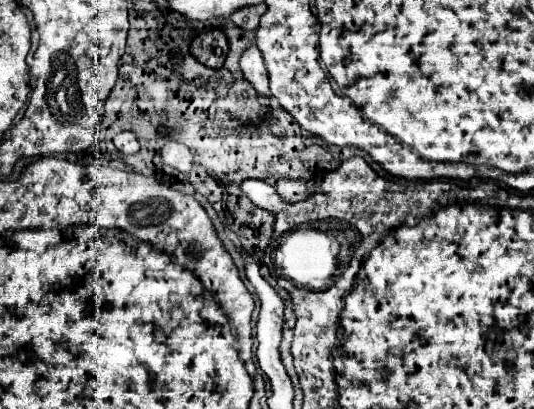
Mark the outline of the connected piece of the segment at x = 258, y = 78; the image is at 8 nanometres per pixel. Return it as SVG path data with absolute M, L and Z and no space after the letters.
M250 46L248 50L244 50L244 54L240 56L240 68L246 76L246 80L256 88L258 94L262 96L270 96L270 88L268 88L268 74L266 74L266 66L262 60L262 54L256 46Z

